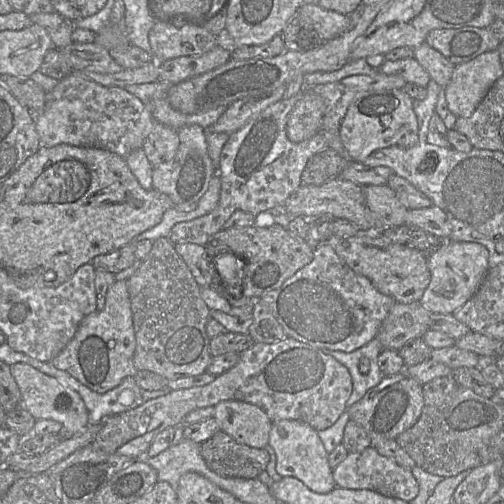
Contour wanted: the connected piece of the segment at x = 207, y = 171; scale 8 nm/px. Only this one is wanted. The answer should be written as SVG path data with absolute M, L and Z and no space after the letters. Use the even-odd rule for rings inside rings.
M186 125L177 130L179 146L175 156L168 162L153 167L152 187L166 194L175 205L184 202L195 202L207 191L210 180L217 175L207 150L205 129L199 125Z

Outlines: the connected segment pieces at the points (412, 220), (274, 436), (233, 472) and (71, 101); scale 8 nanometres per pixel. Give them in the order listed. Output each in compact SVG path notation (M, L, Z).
M436 206L408 210L405 225L421 229L440 241L450 239L452 226L446 214Z
M290 419L272 421L268 445L275 453L276 471L280 476L295 477L318 494L326 494L336 487L332 469L328 464L328 453L318 436L318 431L309 424Z
M221 430L200 444L200 454L217 474L245 479L258 478L269 461L264 448L240 444Z
M73 73L46 93L43 110L35 115L40 147L58 144L90 147L107 150L122 158L142 149L155 122L143 102L124 88L105 87Z

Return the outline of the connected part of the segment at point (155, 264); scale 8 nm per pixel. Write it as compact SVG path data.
M169 237L153 241L151 251L126 282L136 342L133 357L135 368L158 374L167 381L204 373L212 358L209 348L210 338L206 333L211 310L202 300L200 286L183 259L175 251L175 244Z

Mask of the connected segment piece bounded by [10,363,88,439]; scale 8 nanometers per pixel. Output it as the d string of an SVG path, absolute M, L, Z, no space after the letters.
M15 363L10 365L11 374L20 391L20 406L28 411L35 420L48 419L62 425L61 439L81 432L88 425L88 411L80 395L34 367Z

